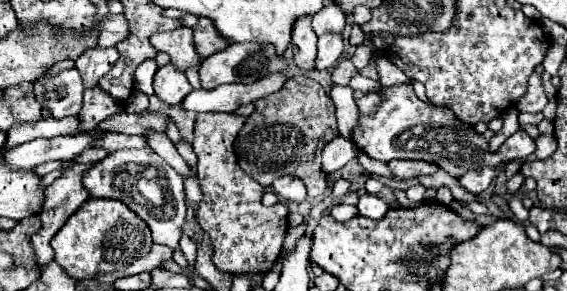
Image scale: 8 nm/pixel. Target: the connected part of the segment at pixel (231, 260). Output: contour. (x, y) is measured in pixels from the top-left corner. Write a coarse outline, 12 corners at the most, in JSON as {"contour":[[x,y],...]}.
{"contour":[[198,114],[200,228],[220,272],[266,274],[288,206],[262,206],[234,138],[246,118]]}

